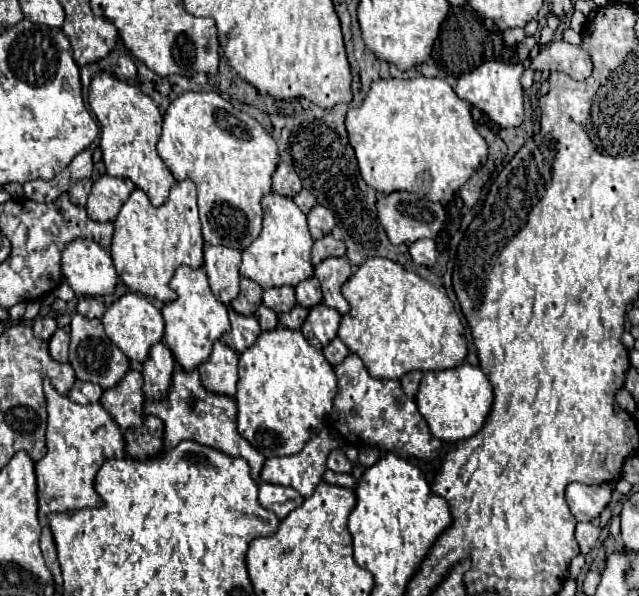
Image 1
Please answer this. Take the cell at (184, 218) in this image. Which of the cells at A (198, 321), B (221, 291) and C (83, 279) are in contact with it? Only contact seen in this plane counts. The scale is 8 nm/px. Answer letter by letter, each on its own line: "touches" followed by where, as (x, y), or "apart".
A: touches (173, 276)
B: touches (202, 255)
C: touches (113, 264)

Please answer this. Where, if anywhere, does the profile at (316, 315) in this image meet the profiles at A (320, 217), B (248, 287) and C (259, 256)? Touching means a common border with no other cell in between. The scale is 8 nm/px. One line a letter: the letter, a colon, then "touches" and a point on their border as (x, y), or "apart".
A: apart
B: apart
C: apart

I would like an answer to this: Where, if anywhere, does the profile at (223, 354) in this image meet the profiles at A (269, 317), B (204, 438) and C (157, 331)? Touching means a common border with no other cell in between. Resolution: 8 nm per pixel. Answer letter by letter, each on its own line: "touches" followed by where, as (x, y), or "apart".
A: apart
B: touches (209, 390)
C: apart

